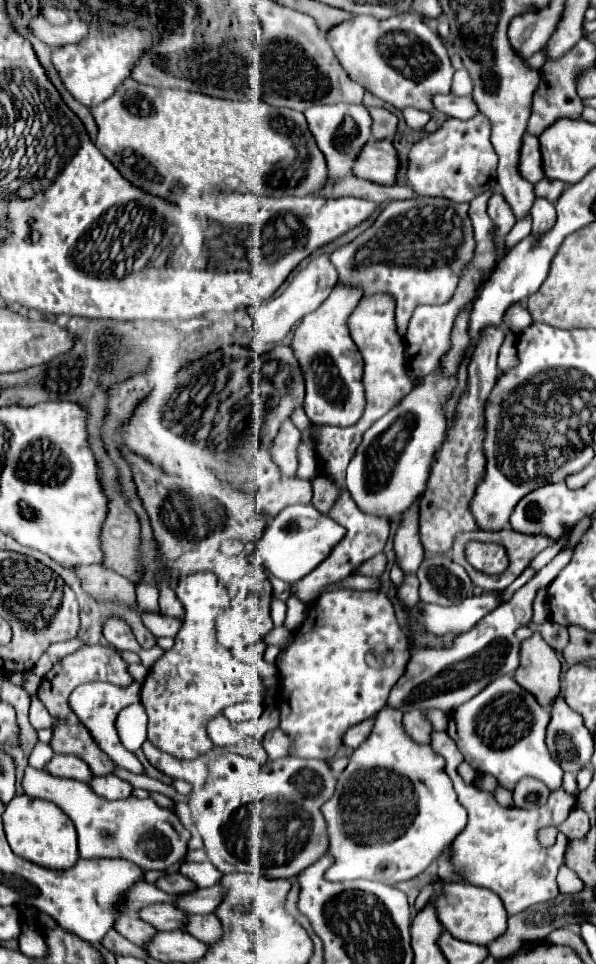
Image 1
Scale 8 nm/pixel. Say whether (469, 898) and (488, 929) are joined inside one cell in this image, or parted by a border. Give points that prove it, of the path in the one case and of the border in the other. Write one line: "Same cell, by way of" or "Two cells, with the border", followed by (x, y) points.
Same cell, by way of (473, 915)

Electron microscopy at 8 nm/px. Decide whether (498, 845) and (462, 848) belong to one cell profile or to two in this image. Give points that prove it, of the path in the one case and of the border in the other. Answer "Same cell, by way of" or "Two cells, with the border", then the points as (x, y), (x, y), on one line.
Same cell, by way of (480, 848)

